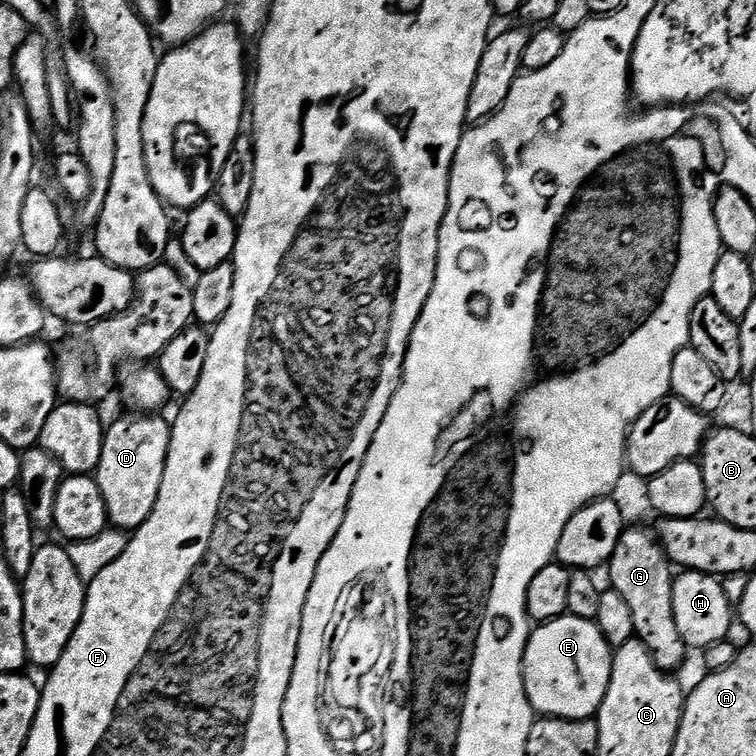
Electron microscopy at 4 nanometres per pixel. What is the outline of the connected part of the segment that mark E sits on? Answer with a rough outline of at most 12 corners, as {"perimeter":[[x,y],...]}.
{"perimeter":[[595,620],[533,627],[524,689],[541,717],[591,720],[614,649]]}

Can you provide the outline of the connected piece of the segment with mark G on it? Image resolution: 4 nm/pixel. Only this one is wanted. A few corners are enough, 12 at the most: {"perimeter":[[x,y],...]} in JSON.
{"perimeter":[[625,527],[607,565],[635,639],[663,672],[690,649],[674,622],[674,568]]}

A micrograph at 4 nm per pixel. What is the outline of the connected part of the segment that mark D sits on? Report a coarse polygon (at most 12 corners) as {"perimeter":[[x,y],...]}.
{"perimeter":[[107,425],[94,478],[111,527],[142,527],[158,502],[172,425]]}

